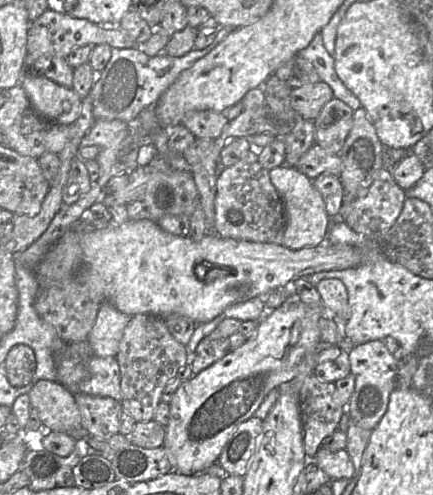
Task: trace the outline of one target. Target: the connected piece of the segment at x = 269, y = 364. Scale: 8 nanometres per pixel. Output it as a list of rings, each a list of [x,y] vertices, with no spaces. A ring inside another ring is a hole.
[[[294,294],[277,309],[267,311],[268,313],[259,321],[255,337],[248,339],[239,348],[229,351],[223,358],[197,375],[182,380],[173,394],[169,402],[169,421],[165,427],[163,444],[173,471],[184,475],[199,474],[217,463],[224,445],[238,425],[253,416],[272,389],[293,379],[297,375],[297,366],[305,352],[321,342],[319,320],[327,314],[323,304],[307,305]]]

